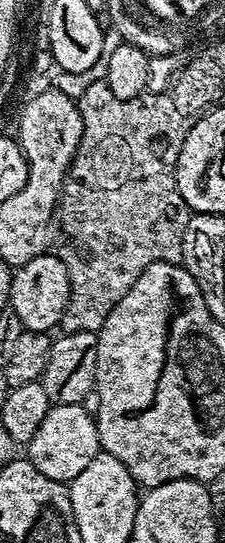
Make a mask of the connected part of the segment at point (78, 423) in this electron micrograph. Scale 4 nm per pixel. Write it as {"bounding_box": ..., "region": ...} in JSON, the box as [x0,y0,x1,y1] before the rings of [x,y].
{"bounding_box":[25,405,100,483],"region":[[[52,405],[37,427],[37,435],[25,446],[26,456],[41,471],[41,475],[49,475],[49,479],[69,483],[93,463],[100,452],[99,432],[92,414],[86,413],[82,405]]]}

